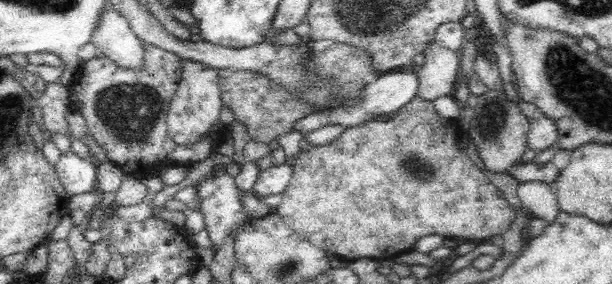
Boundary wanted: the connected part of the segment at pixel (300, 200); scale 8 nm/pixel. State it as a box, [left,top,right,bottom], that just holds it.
[277,98,518,262]

